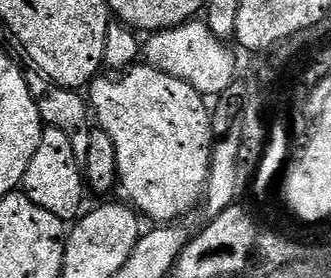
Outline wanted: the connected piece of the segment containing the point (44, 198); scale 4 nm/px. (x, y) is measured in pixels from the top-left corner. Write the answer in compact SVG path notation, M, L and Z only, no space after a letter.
M45 127L41 133L39 149L35 149L35 157L31 157L31 165L27 165L23 193L39 209L47 209L47 213L55 213L62 221L73 221L82 214L81 202L87 196L87 184L83 174L83 165L78 161L75 149L71 149L71 137L54 127Z

